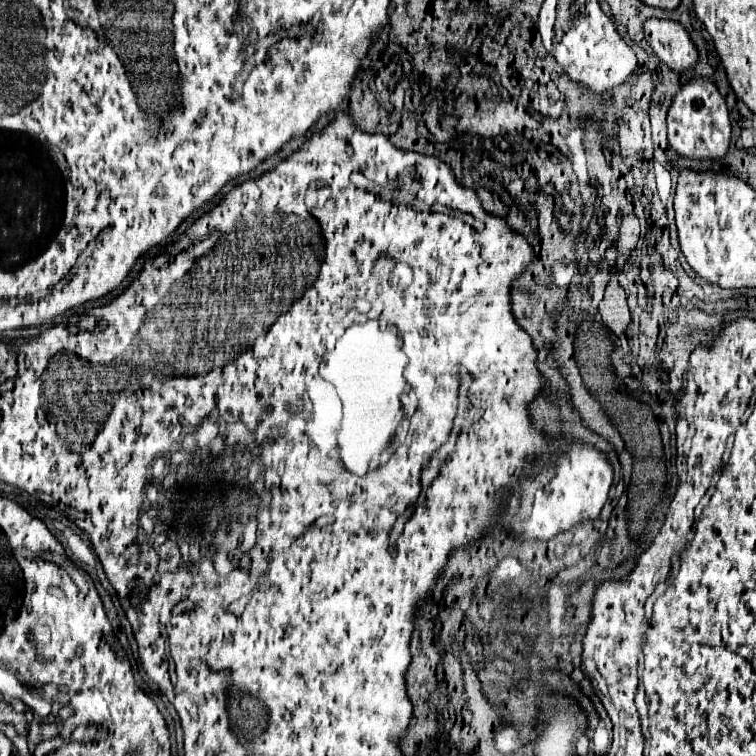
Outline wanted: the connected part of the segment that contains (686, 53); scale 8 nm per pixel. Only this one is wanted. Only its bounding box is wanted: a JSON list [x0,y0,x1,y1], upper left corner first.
[643,19,697,71]

